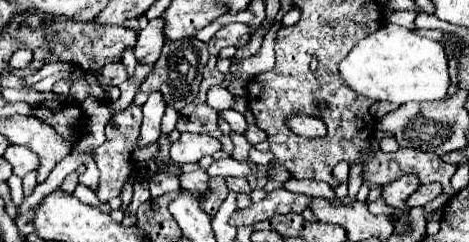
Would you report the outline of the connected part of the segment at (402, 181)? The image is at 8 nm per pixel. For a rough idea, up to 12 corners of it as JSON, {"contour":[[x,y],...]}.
{"contour":[[416,174],[386,184],[382,198],[388,206],[408,212],[408,196],[420,186]]}

